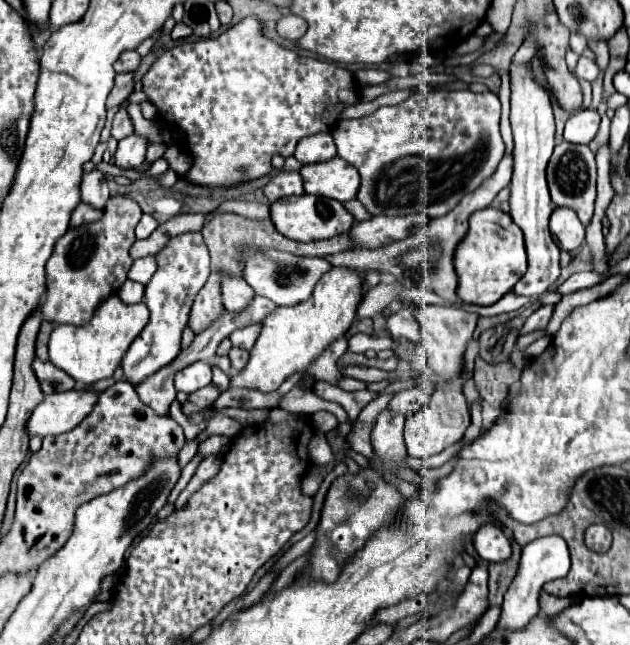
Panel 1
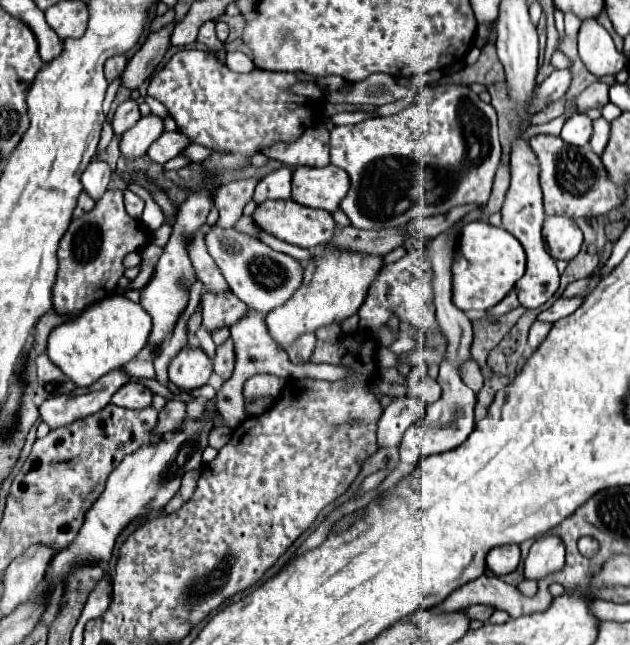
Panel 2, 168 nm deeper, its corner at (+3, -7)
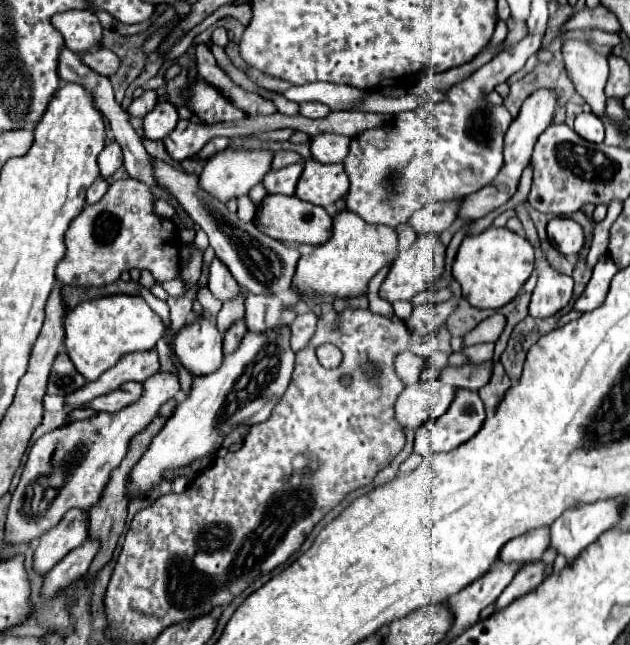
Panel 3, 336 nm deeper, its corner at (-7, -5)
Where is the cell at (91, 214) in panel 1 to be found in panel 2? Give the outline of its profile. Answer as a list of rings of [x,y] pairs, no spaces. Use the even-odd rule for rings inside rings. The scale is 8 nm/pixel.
[[[82,193],[82,197],[78,199],[78,205],[76,205],[76,209],[74,209],[74,217],[82,217],[84,213],[88,213],[88,211],[92,211],[94,209],[94,201],[86,195],[86,193]]]

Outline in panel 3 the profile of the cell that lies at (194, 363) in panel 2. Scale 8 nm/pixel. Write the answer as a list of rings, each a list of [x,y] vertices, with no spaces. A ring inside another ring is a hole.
[[[196,315],[192,323],[184,325],[174,339],[178,361],[192,371],[192,375],[208,375],[220,367],[222,333],[216,327],[216,319],[210,315]]]

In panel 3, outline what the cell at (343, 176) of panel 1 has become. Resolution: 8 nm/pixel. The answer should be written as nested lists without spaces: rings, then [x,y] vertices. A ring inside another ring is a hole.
[[[308,159],[304,163],[302,177],[298,179],[296,195],[302,201],[330,207],[334,205],[334,201],[338,201],[342,195],[348,193],[348,187],[350,183],[342,163],[326,165],[326,163]]]

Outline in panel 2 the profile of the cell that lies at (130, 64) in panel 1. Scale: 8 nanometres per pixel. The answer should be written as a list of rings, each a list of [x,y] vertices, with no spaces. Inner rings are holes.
[[[118,55],[118,57],[110,57],[104,65],[104,75],[108,81],[114,81],[116,77],[122,75],[122,71],[126,69],[126,63],[128,63],[128,57],[126,55]]]

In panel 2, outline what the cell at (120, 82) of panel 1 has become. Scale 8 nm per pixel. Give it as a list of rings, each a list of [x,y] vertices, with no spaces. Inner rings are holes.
[[[174,23],[168,25],[168,27],[164,27],[164,29],[160,29],[160,31],[156,31],[156,33],[148,35],[146,43],[128,61],[128,67],[122,73],[122,87],[134,91],[134,89],[138,89],[154,73],[154,69],[158,67],[158,63],[162,61],[164,53],[170,47],[172,27],[174,27]]]

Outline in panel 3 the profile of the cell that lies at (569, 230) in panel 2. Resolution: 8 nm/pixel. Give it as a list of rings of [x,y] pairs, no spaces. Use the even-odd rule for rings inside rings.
[[[554,217],[548,223],[548,239],[562,255],[572,257],[584,245],[584,231],[576,221],[568,217]]]

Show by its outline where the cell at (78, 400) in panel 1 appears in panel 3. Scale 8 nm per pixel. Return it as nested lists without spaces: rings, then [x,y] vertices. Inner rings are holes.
[[[156,349],[134,351],[128,355],[122,355],[122,359],[120,359],[120,363],[116,363],[116,367],[108,369],[100,379],[90,381],[84,387],[80,387],[78,391],[74,391],[66,399],[66,405],[80,409],[88,401],[92,401],[100,395],[106,395],[108,391],[114,391],[116,387],[120,387],[120,383],[126,383],[126,381],[142,383],[144,379],[152,377],[158,369],[160,369],[160,359],[158,359]]]

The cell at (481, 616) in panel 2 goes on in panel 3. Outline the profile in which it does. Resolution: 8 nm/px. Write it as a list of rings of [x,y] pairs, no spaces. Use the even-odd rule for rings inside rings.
[[[541,560],[534,561],[534,563],[528,563],[524,565],[516,577],[512,579],[512,583],[502,591],[502,595],[498,597],[496,601],[496,609],[504,609],[508,603],[512,603],[516,597],[536,589],[542,579],[546,577],[546,565]]]

